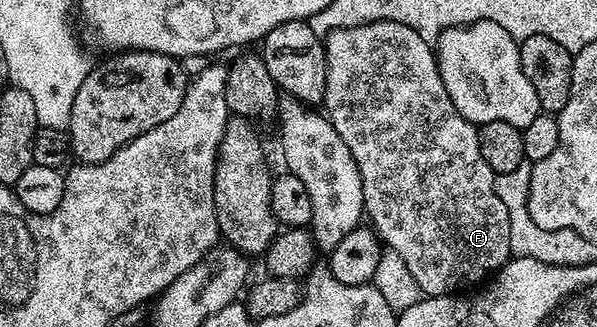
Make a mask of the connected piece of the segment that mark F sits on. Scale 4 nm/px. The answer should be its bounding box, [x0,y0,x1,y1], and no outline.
[323,21,511,297]

